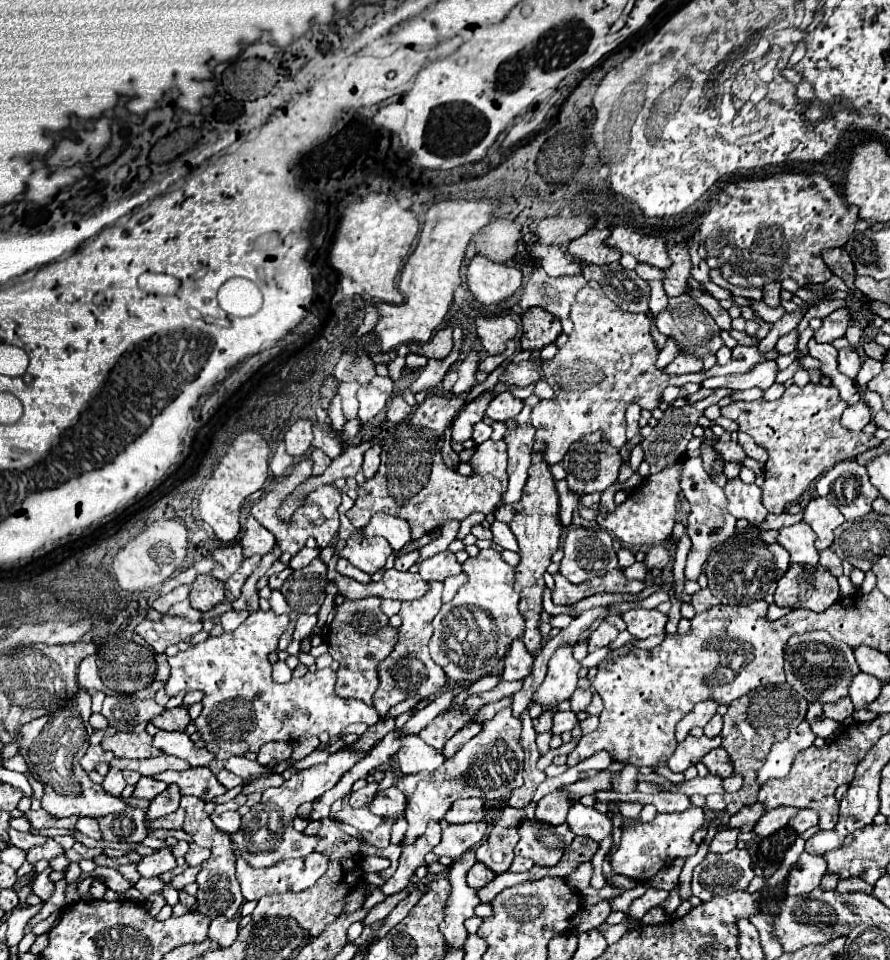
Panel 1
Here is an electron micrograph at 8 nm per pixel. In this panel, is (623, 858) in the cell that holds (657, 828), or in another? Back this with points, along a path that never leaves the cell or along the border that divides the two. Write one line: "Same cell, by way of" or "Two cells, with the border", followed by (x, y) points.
Same cell, by way of (638, 843)

